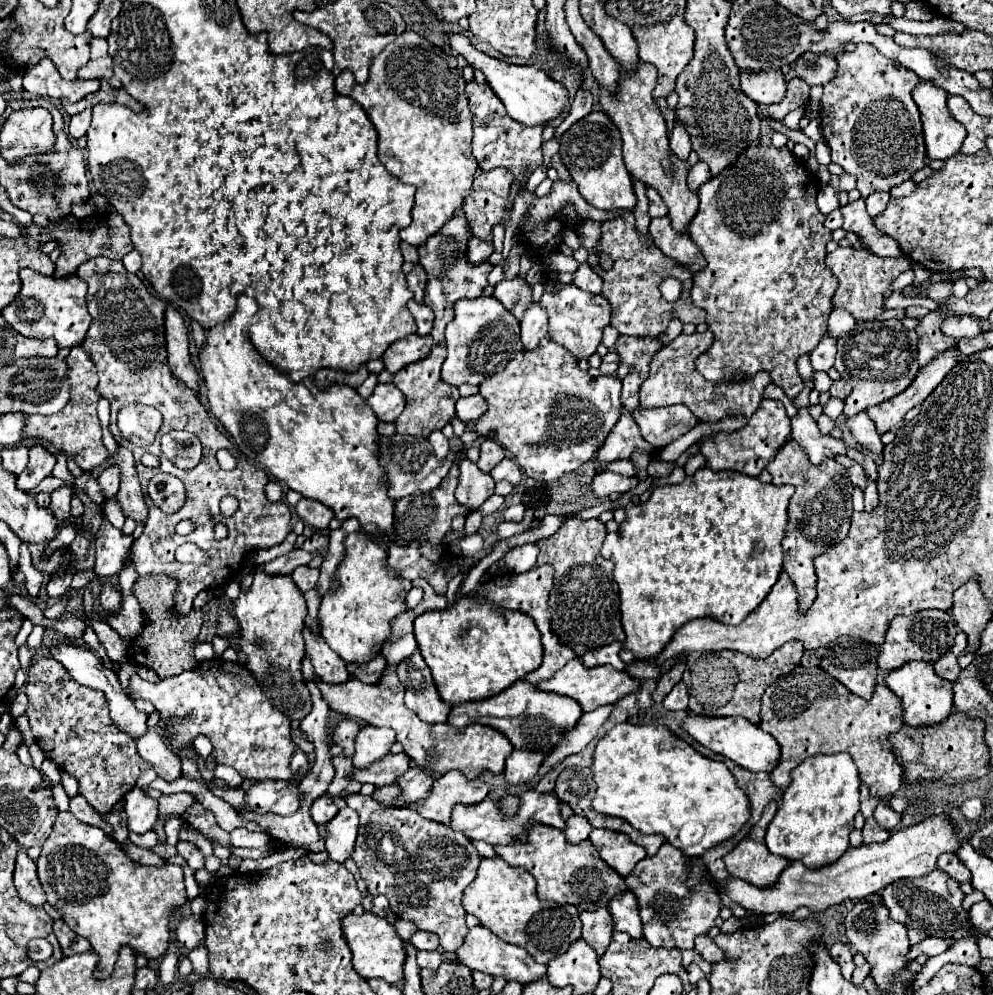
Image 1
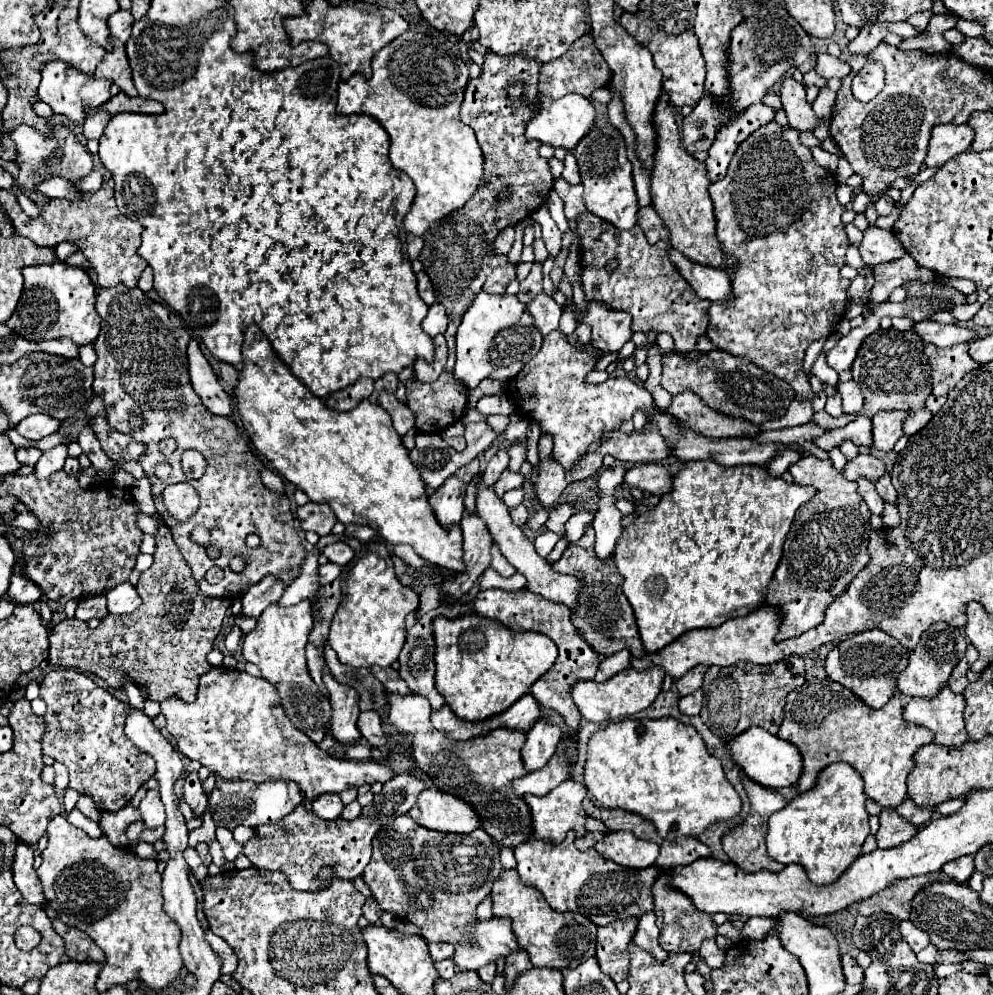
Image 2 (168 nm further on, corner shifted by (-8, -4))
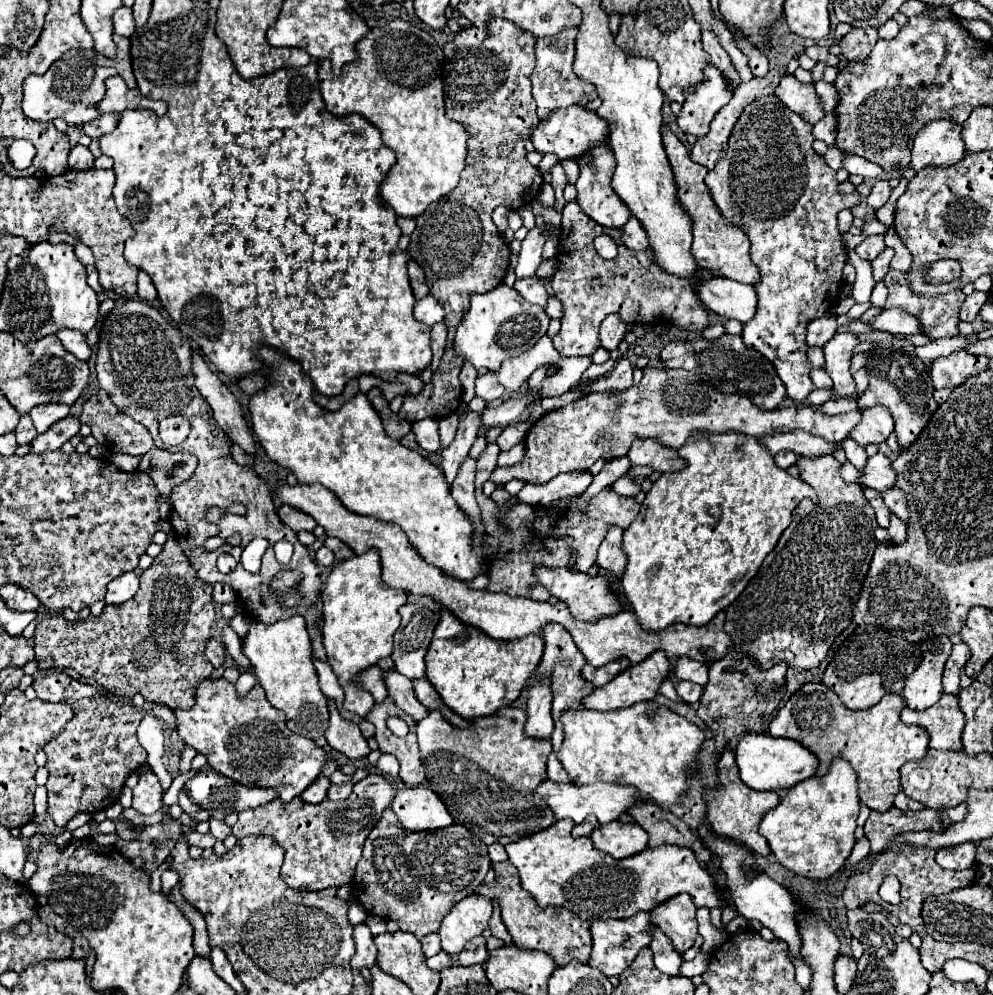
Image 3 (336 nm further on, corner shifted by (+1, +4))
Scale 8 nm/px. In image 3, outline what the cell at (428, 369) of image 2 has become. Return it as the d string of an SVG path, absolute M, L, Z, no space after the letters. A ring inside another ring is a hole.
M443 322L435 324L431 328L431 350L433 350L433 360L431 360L431 370L435 372L439 362L441 362L441 356L443 356L443 348L445 348L445 340L447 340L447 328Z

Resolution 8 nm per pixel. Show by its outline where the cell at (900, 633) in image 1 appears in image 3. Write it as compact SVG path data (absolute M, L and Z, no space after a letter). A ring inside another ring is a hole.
M931 636L929 640L923 640L919 644L921 664L905 680L903 688L903 698L909 708L927 710L941 698L941 676L945 662L951 654L951 646L953 644L947 636Z

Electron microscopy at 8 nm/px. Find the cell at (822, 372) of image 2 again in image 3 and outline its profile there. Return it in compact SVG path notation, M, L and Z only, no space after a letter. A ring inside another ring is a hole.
M821 316L815 318L809 326L807 326L807 346L809 348L821 348L827 340L833 338L833 334L837 332L837 324L835 324L835 316Z

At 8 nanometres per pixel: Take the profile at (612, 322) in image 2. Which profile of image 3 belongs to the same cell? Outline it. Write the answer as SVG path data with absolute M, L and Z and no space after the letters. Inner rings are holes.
M609 314L599 326L599 340L605 350L615 350L627 332L627 324L619 318L619 314Z

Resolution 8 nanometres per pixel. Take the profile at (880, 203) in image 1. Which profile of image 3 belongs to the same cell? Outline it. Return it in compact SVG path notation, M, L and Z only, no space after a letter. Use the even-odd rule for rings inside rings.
M879 180L879 182L875 182L875 186L873 186L873 190L871 190L871 194L869 194L867 202L869 202L869 206L873 206L875 210L879 210L879 208L889 200L889 196L891 196L889 182Z

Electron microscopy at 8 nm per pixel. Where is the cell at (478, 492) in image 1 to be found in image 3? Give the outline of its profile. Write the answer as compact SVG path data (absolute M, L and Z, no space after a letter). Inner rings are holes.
M537 568L537 580L539 584L543 584L543 588L555 596L557 600L561 600L563 604L567 604L569 612L573 612L573 616L577 620L599 620L603 616L611 616L611 614L617 614L621 606L619 604L619 598L611 592L609 588L609 582L601 576L589 576L589 574L583 574L583 572L569 572L569 568Z

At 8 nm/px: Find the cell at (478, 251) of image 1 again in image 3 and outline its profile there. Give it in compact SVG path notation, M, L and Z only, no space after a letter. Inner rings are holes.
M497 206L495 210L493 210L493 222L495 222L495 226L497 226L497 230L503 234L505 232L505 228L507 228L507 208L505 206Z

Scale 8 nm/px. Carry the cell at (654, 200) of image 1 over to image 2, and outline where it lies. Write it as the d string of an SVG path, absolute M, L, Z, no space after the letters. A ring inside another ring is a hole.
M646 206L646 208L638 210L638 226L644 230L646 240L650 244L658 244L660 240L668 240L668 236L670 236L666 232L666 226L662 224L662 218L656 216L654 206Z

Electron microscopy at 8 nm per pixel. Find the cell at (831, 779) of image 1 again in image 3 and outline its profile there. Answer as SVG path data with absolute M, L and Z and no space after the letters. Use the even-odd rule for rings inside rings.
M837 758L833 760L833 764L829 766L827 774L817 778L811 776L799 784L795 784L793 788L789 788L787 796L769 812L765 812L765 816L759 822L759 834L769 842L769 848L773 852L773 856L791 872L811 878L811 880L825 880L829 876L833 876L837 870L841 870L851 854L851 848L855 844L855 826L857 826L857 814L859 814L859 798L857 798L857 774L853 772L853 768Z

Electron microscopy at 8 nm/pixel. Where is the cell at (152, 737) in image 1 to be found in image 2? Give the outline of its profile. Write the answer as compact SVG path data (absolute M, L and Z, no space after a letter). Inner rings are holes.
M192 772L190 776L186 776L184 780L184 800L188 802L188 806L192 806L192 812L194 816L204 816L206 812L206 792L202 790L202 784L200 784L200 778L196 772Z

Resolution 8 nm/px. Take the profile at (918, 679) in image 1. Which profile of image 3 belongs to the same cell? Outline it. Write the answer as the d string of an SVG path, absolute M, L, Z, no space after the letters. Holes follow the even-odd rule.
M943 694L937 704L921 712L905 706L901 712L901 720L905 724L923 726L931 736L929 746L935 750L961 750L963 748L961 732L963 732L965 720L963 720L963 712L957 704L955 694Z

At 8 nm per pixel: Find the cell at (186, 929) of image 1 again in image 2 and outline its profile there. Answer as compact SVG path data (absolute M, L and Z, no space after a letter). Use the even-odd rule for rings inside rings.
M206 930L206 940L214 948L214 952L222 958L222 974L234 974L234 970L238 968L238 958L236 958L234 950L212 930Z

